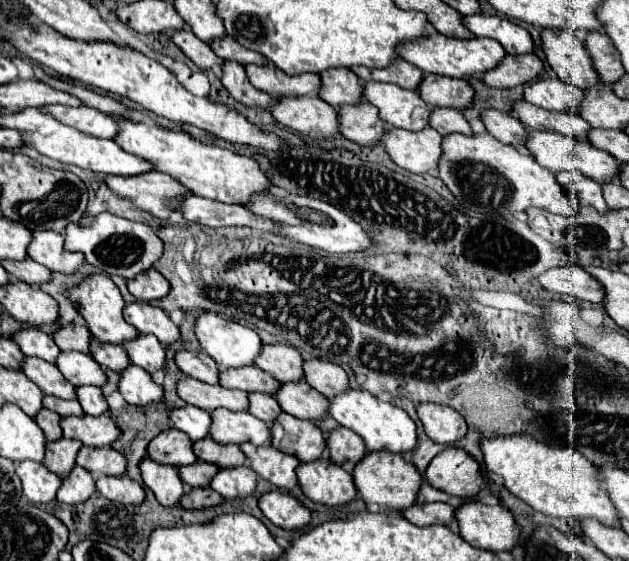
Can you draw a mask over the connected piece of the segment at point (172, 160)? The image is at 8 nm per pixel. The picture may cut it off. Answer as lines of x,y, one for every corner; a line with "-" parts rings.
118,115
112,117
116,119
118,125
118,135
114,137
114,141
124,151
150,161
156,171
168,173
194,195
224,201
224,203
244,205
252,193
264,191
270,185
264,173
258,169
258,163
246,155
238,155
228,149
220,149
216,145
200,143
186,131
160,129
144,121
118,117

